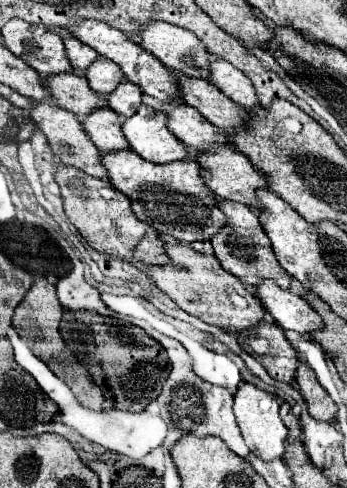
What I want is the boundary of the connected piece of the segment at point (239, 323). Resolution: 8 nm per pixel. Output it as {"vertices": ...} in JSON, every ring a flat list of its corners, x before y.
{"vertices":[[169,242,165,248,171,262,167,266,145,268,145,272,179,308,183,308,191,316,201,318,203,322,209,322,235,334,253,330,259,322,263,322,265,308,261,300,239,278,223,270,215,256,199,254,189,244]]}

